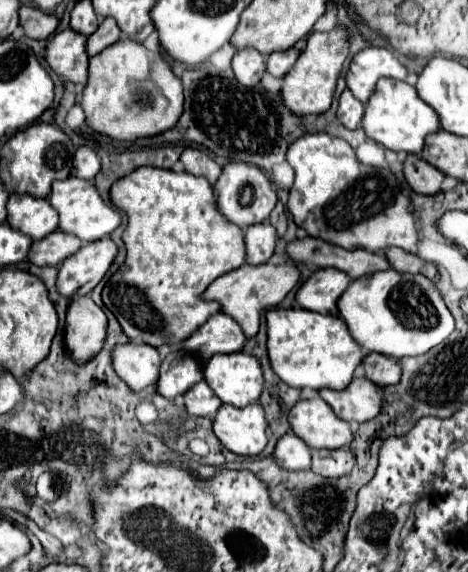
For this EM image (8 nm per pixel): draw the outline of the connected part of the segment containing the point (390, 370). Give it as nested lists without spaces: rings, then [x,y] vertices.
[[[370,353],[362,359],[362,369],[364,369],[364,377],[370,379],[374,385],[378,387],[386,387],[386,385],[394,385],[400,379],[400,363],[392,357],[380,355],[380,353]]]

